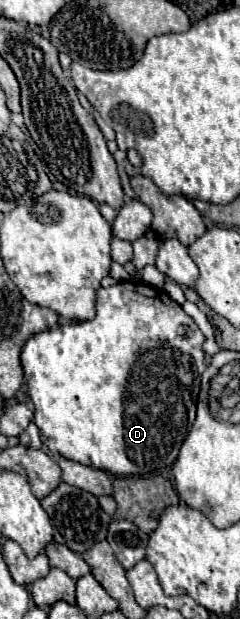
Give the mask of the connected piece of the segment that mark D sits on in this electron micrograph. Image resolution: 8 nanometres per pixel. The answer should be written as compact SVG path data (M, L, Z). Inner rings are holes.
M120 281L108 289L98 289L96 293L96 317L92 321L80 321L80 323L72 323L72 325L62 325L58 329L48 329L42 333L36 333L28 339L28 343L22 349L22 367L24 367L24 379L28 383L28 395L36 407L34 411L34 423L38 425L40 433L48 439L48 443L52 445L54 439L54 447L56 451L72 461L78 461L82 465L94 465L94 469L102 469L108 471L112 475L148 475L148 473L156 473L168 465L172 465L178 457L178 451L188 435L188 423L194 423L196 417L196 397L200 391L200 375L206 369L206 357L202 351L202 341L204 335L200 333L200 329L196 327L196 323L192 321L192 317L188 317L182 307L172 301L166 291L162 289L154 289L150 285L144 283L134 283L134 281ZM138 291L158 291L158 295L154 297L146 297Z

